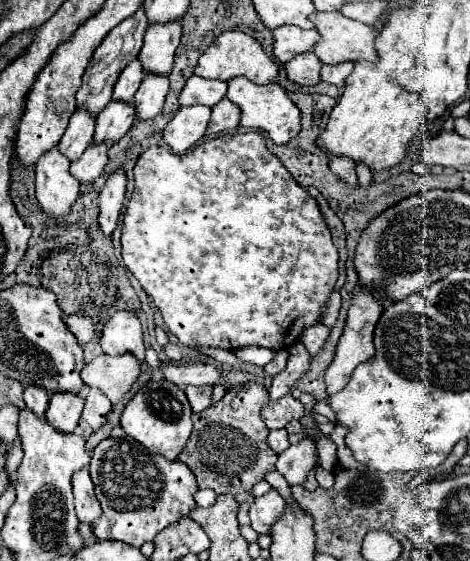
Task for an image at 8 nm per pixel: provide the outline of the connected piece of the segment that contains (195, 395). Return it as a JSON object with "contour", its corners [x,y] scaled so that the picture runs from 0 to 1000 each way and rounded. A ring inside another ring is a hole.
{"contour":[[[396,692],[409,734],[430,734],[451,720],[451,692]]]}

